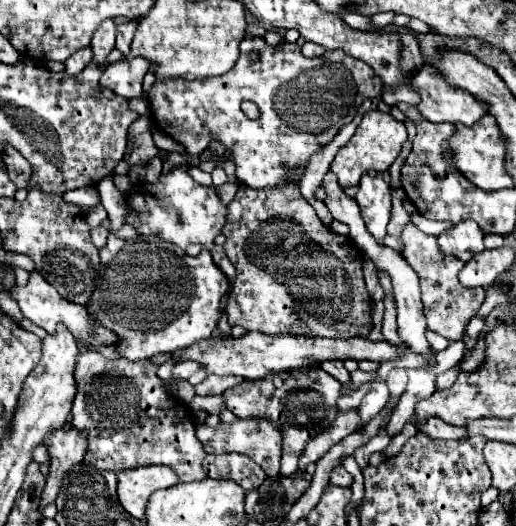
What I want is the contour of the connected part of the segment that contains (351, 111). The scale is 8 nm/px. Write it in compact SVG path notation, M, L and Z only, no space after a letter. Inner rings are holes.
M250 34L240 42L240 58L228 74L218 78L202 78L202 80L168 80L156 82L148 92L150 116L154 126L174 140L178 140L188 154L200 154L212 140L226 144L232 162L236 162L236 178L250 188L268 188L284 184L288 178L292 182L300 182L300 176L312 154L322 150L342 126L350 124L366 98L376 98L382 92L382 80L366 66L366 62L354 60L342 50L326 52L320 58L304 58L298 44L282 42L282 48L268 46L262 38L254 38ZM256 50L258 60L252 62L248 54ZM250 100L258 106L260 118L250 120L242 112L240 104Z

